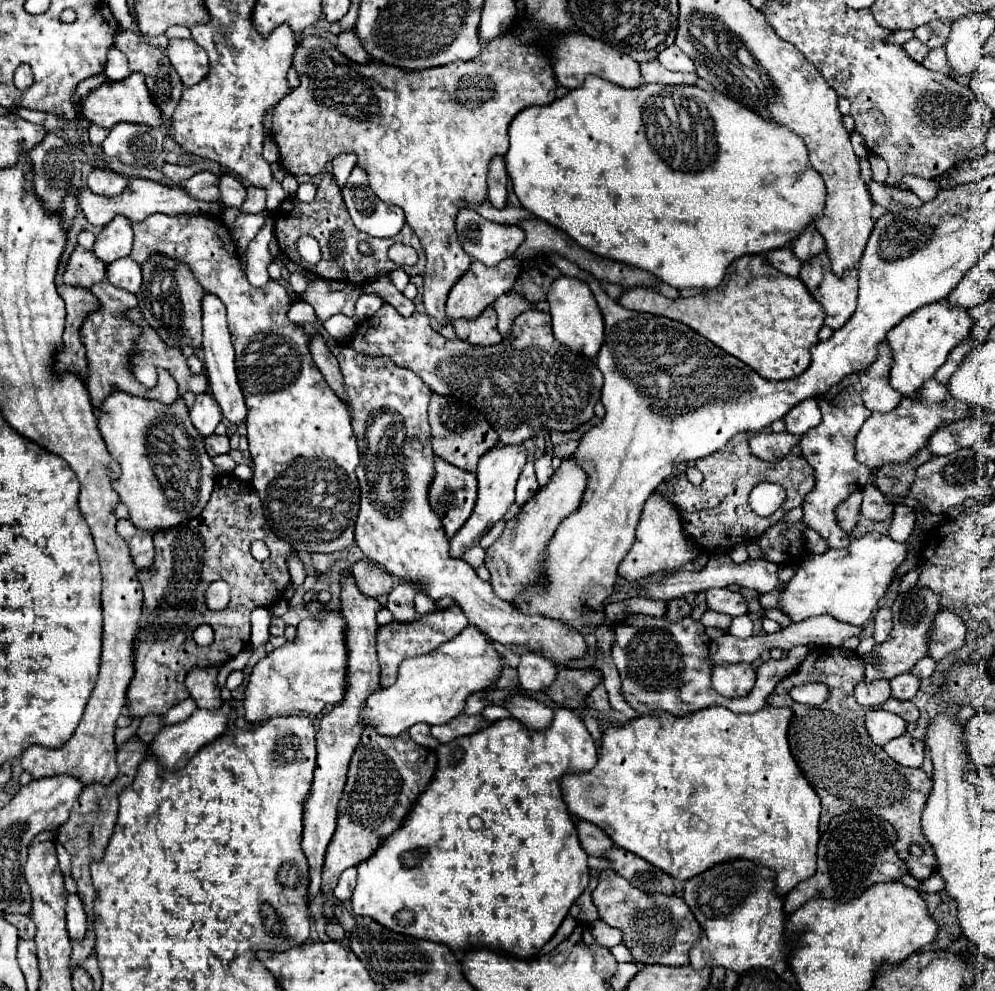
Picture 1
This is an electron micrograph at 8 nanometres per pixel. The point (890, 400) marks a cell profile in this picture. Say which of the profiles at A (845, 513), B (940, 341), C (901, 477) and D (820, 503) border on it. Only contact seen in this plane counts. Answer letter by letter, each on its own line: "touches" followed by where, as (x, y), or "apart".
A: apart
B: touches (890, 370)
C: apart
D: touches (860, 395)

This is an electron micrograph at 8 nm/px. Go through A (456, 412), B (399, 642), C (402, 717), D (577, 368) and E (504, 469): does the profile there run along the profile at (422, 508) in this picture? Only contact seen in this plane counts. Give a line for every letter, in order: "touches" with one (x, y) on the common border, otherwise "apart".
A: touches (429, 425)
B: touches (463, 613)
C: touches (480, 630)
D: touches (393, 362)
E: touches (449, 553)

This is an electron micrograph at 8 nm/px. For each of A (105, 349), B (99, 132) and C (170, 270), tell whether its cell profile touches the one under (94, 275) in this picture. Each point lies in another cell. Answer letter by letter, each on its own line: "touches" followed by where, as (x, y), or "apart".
A: touches (97, 281)
B: apart
C: apart

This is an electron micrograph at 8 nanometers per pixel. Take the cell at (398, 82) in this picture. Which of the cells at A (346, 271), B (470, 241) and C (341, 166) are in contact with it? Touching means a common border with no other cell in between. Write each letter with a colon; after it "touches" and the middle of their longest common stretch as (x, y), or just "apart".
A: touches (420, 245)
B: touches (457, 238)
C: touches (348, 152)

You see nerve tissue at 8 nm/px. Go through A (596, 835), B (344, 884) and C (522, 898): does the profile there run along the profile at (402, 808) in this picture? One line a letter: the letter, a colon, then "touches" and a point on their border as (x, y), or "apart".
A: apart
B: touches (340, 875)
C: touches (407, 813)

